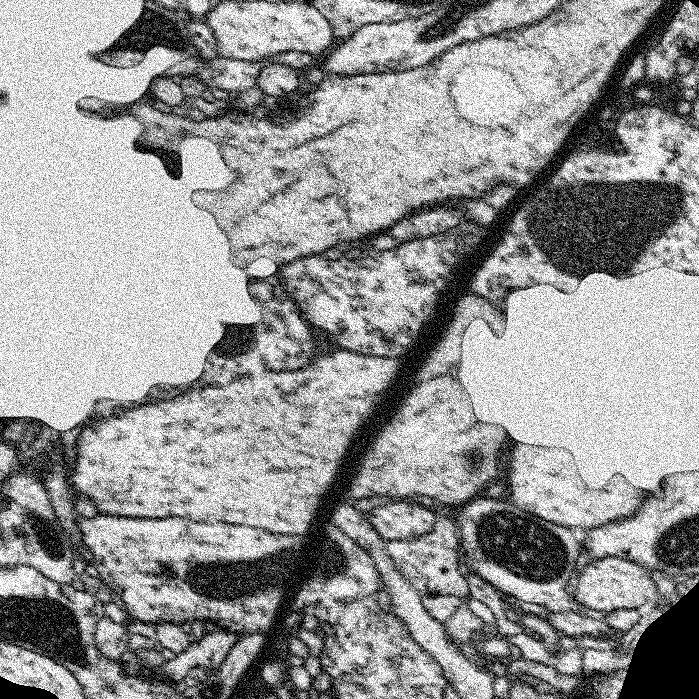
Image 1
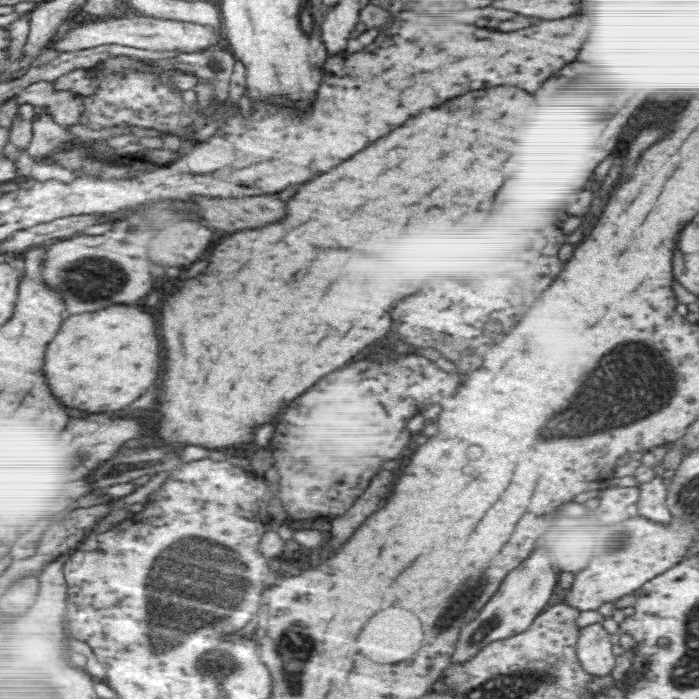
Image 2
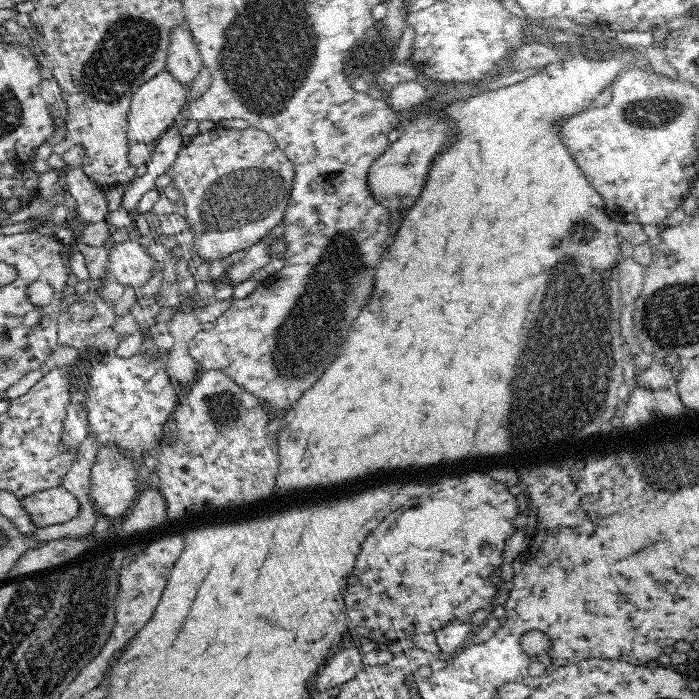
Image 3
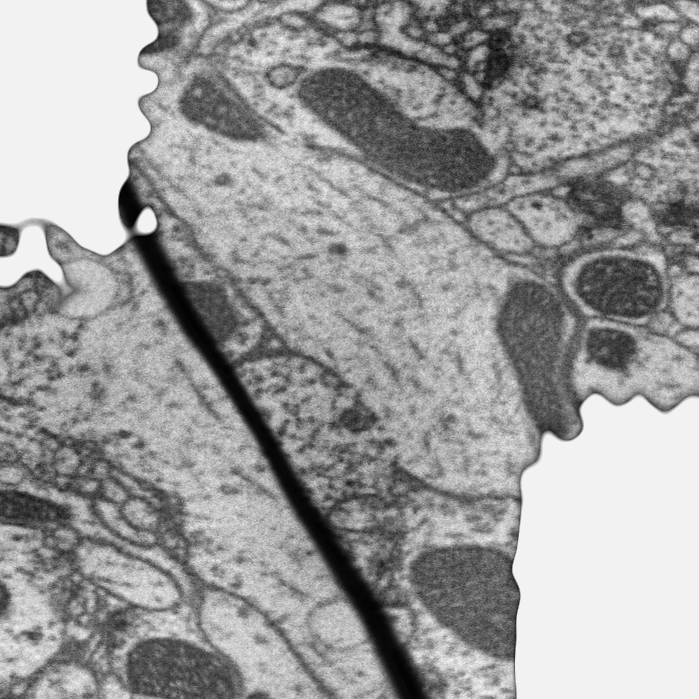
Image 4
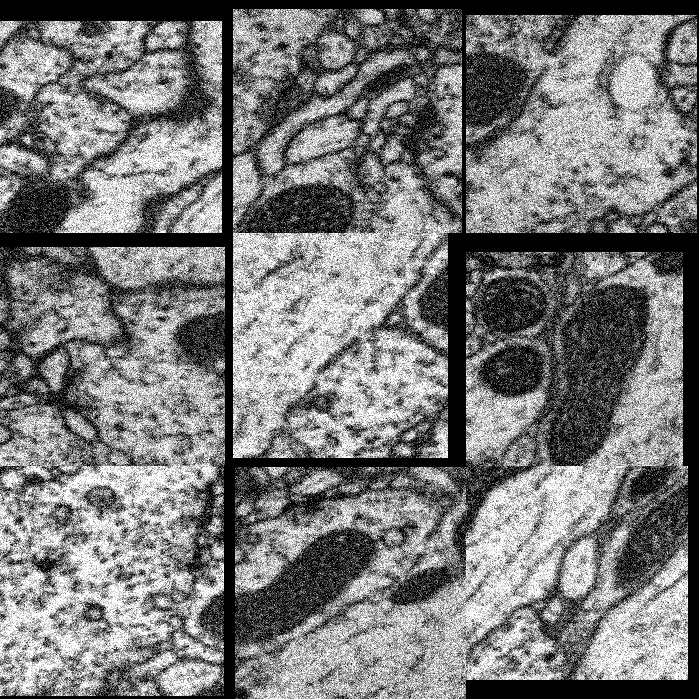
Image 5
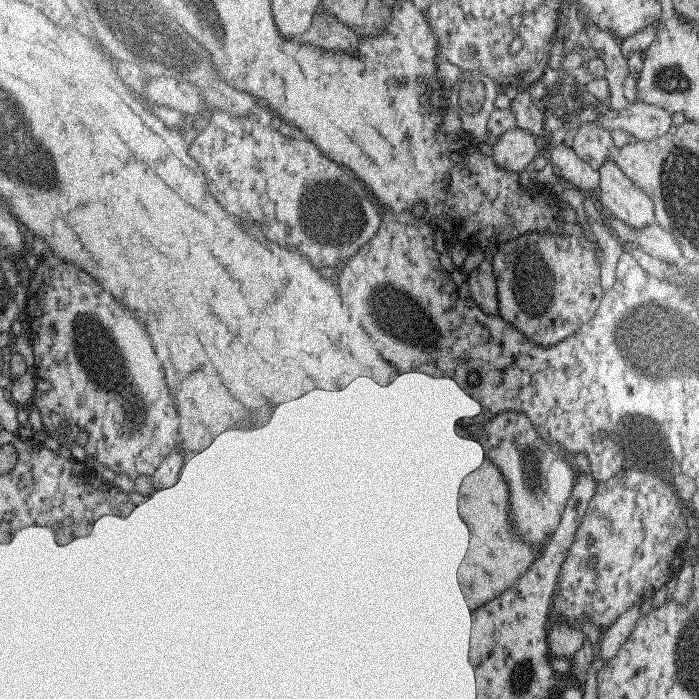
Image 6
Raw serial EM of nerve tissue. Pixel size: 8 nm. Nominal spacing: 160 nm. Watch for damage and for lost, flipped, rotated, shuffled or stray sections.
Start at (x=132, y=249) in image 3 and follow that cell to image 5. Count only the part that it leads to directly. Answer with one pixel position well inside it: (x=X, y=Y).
(x=337, y=51)

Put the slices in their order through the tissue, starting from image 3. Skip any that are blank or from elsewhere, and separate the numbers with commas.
3, 6, 5, 4, 1, 2

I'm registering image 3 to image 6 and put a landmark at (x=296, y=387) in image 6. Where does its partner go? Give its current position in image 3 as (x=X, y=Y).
(x=403, y=412)

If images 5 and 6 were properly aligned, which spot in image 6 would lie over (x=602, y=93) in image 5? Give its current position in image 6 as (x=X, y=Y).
(x=339, y=92)

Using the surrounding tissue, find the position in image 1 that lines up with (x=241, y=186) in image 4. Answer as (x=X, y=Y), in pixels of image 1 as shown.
(x=199, y=460)

